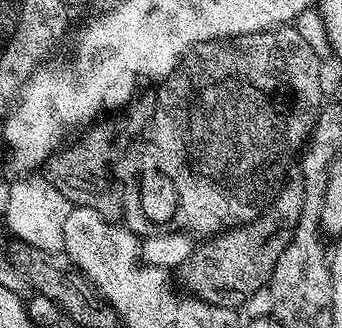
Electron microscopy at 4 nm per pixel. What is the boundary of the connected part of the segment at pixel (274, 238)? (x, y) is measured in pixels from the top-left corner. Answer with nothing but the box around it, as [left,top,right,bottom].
[178,179,304,310]

